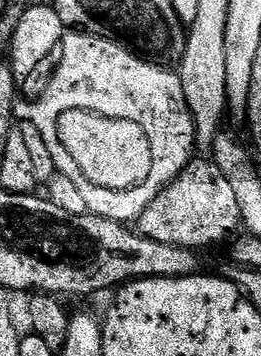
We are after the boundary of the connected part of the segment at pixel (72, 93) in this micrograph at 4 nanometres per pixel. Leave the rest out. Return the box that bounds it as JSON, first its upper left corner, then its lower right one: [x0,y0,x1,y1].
[30,30,197,222]

